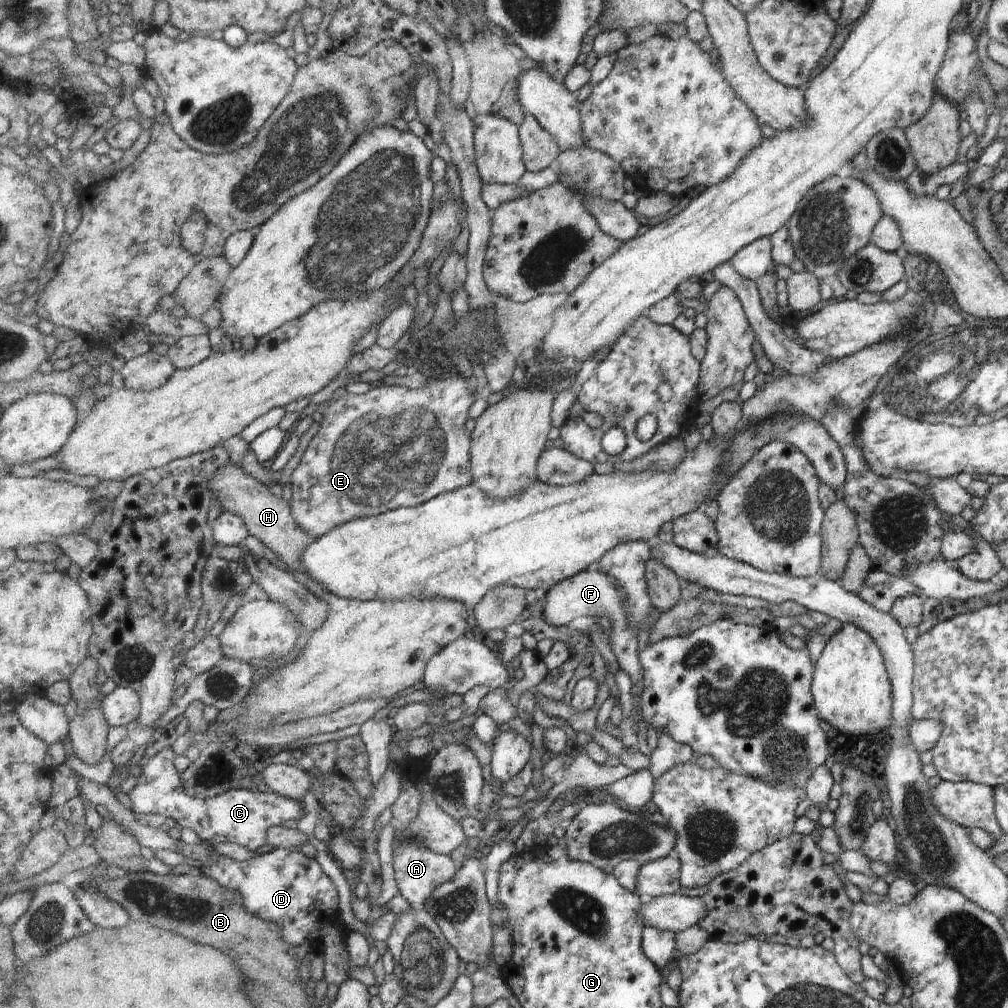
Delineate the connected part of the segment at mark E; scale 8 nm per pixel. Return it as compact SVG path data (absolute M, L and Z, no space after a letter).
M441 372L441 374L428 374L429 384L419 389L409 390L403 386L377 386L366 394L355 395L344 393L338 398L333 398L327 404L327 408L322 413L324 420L320 424L320 430L310 441L308 447L302 455L301 462L292 473L290 498L291 510L295 522L299 524L301 530L309 532L315 538L323 537L327 532L339 528L345 522L351 522L353 518L365 515L379 515L399 509L402 507L415 507L437 496L473 485L473 472L471 472L472 438L465 432L465 422L469 416L469 408L475 404L479 398L476 388L471 384L469 378L465 378L461 373Z

